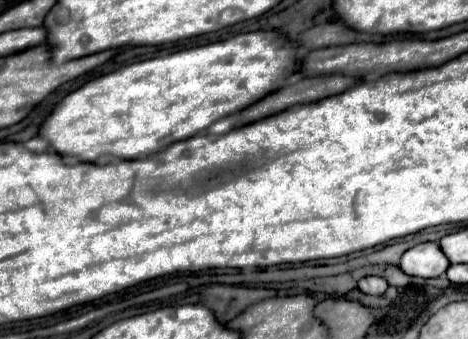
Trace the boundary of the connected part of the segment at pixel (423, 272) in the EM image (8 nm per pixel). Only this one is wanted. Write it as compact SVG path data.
M425 242L425 244L417 244L409 248L403 254L399 266L409 276L437 278L451 266L451 262L441 252L441 246L437 242Z

